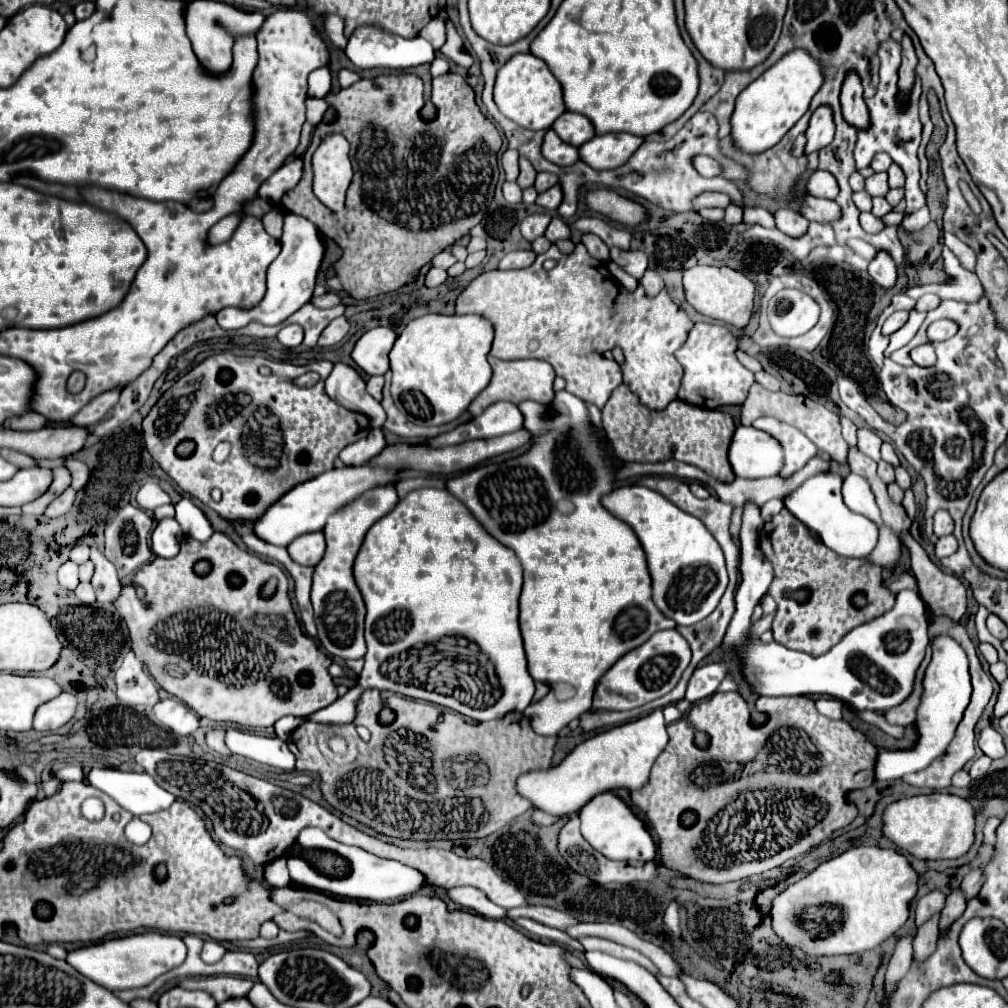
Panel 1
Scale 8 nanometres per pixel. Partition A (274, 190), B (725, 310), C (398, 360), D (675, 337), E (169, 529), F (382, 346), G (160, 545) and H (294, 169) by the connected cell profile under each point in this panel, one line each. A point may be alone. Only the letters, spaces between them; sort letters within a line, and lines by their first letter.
A H
B
C
D
E G
F

